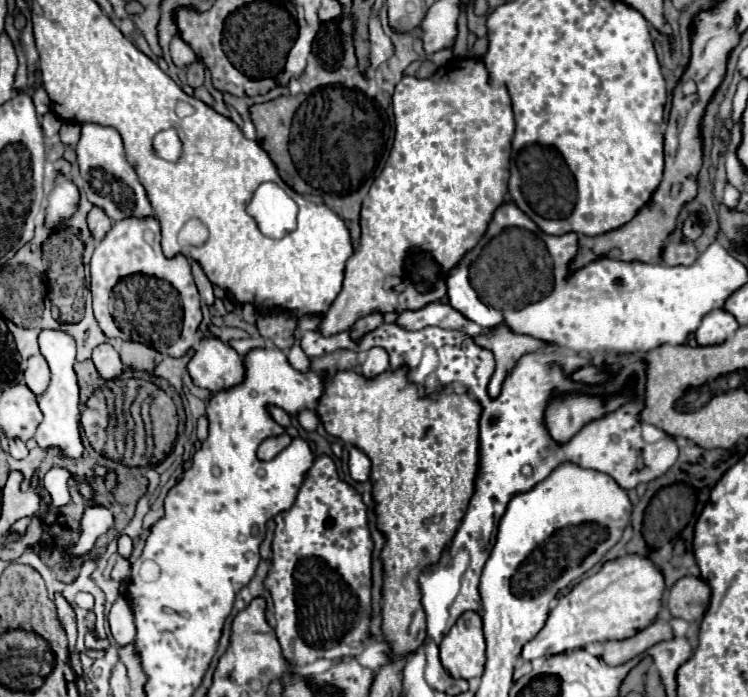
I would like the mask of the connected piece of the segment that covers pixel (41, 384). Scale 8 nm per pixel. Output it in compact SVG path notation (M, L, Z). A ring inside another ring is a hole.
M32 355L28 361L26 361L26 371L24 371L24 377L26 377L26 385L36 393L44 393L44 389L48 387L48 381L50 381L50 369L48 369L48 363L42 355Z

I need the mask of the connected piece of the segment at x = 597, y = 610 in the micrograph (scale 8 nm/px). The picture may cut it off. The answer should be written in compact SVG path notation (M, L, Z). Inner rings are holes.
M624 555L614 561L606 561L596 575L580 581L568 595L558 599L556 607L550 609L544 627L522 647L520 657L524 661L532 661L538 657L578 651L590 643L628 639L656 619L662 609L662 593L664 577L650 559L640 555Z

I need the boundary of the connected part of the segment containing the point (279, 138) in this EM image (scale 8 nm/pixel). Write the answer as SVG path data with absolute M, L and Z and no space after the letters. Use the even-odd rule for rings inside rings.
M282 95L278 99L272 99L272 101L266 101L266 103L260 103L260 105L252 105L250 107L250 119L256 127L256 137L258 137L258 143L260 147L270 155L270 159L274 161L276 169L278 169L278 175L282 177L282 181L292 187L294 191L302 193L302 195L308 195L312 189L298 177L294 165L292 165L292 159L290 159L290 153L288 153L288 133L290 133L290 119L296 111L296 107L300 105L300 99L294 97L294 95Z

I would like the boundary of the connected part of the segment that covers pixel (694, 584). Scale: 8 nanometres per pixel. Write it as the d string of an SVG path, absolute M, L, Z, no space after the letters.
M682 577L668 591L668 611L672 617L686 621L702 619L710 601L710 587L698 577Z

